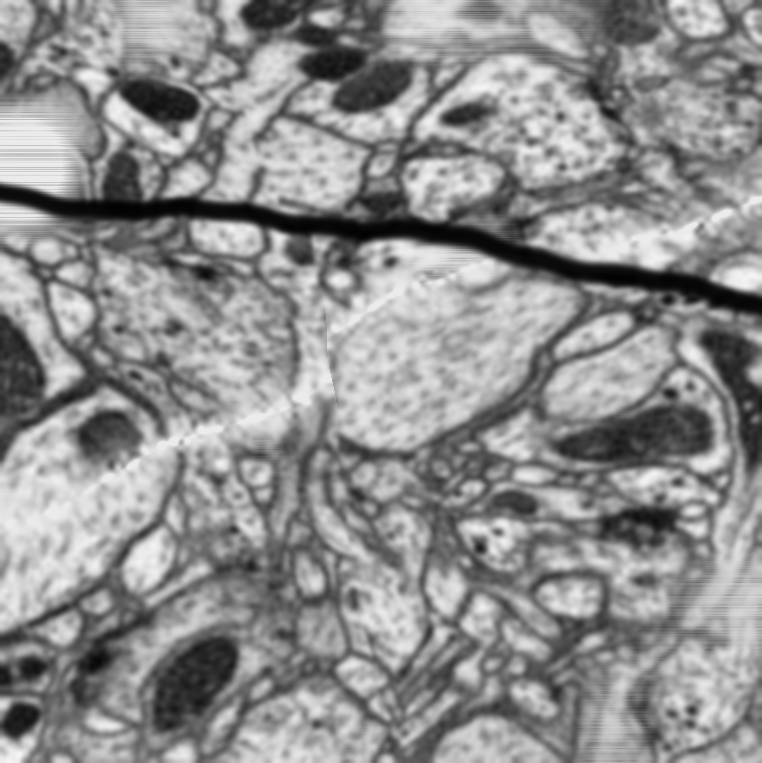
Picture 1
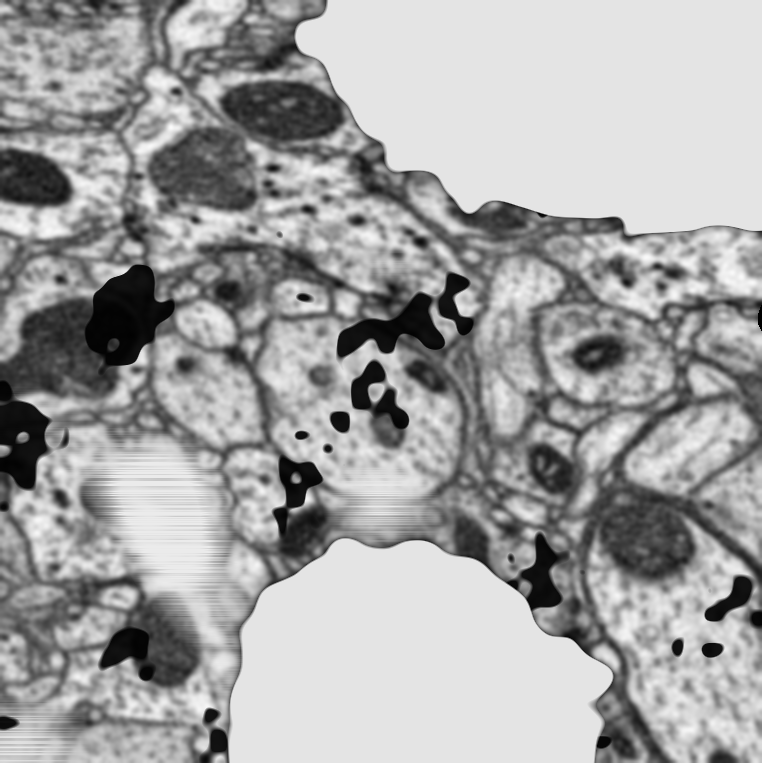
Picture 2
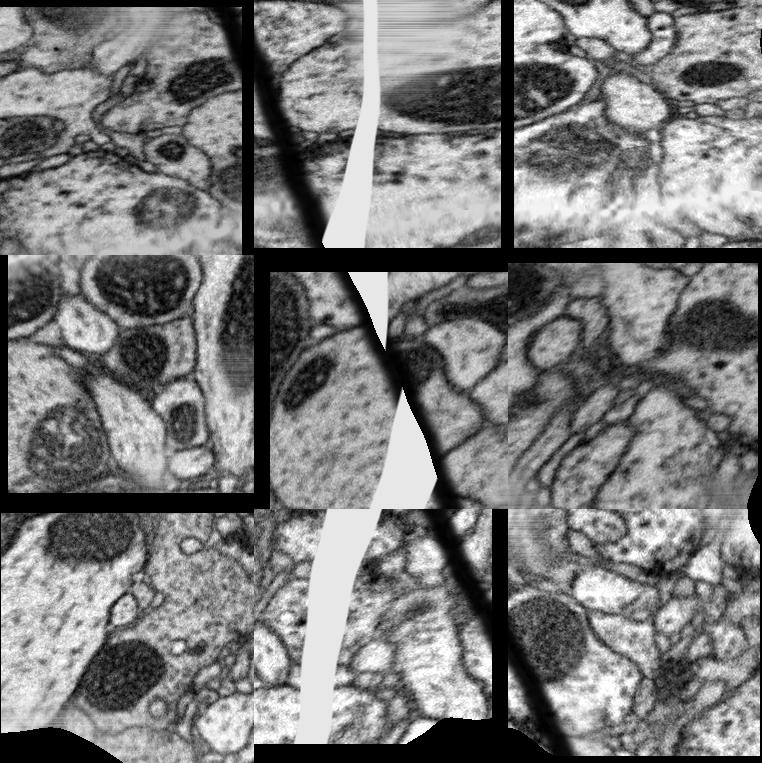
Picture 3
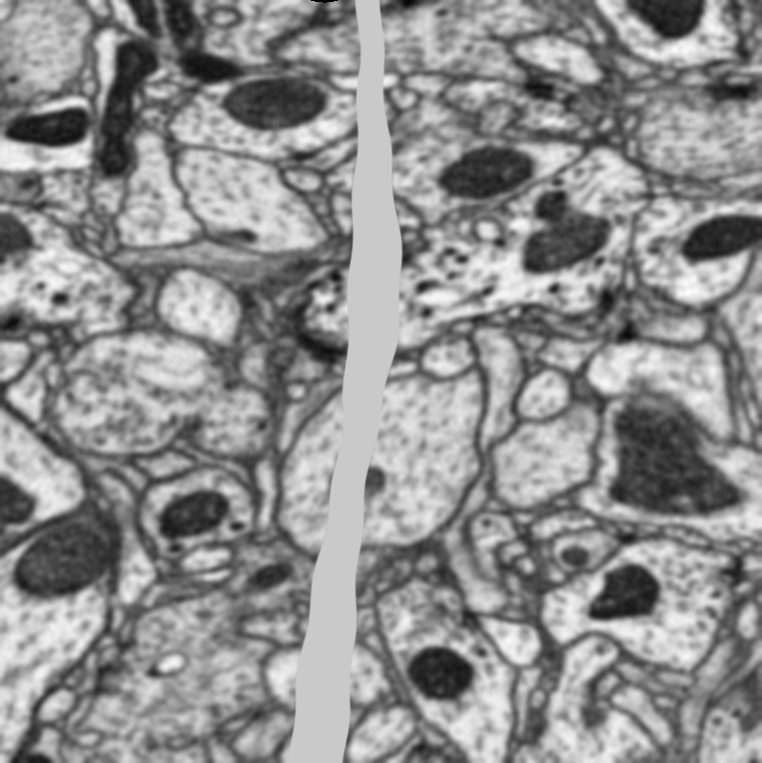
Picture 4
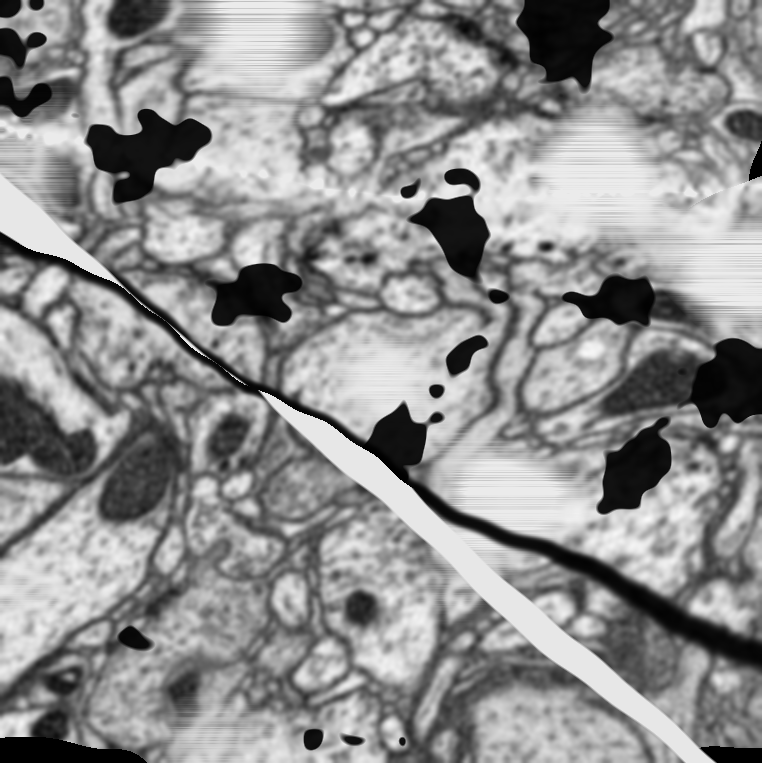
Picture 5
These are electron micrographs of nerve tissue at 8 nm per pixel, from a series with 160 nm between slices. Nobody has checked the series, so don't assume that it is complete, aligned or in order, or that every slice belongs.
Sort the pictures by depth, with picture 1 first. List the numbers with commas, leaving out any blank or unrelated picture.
1, 5, 4, 2, 3

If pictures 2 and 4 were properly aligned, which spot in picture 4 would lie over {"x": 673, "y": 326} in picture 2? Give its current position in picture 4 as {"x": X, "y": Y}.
{"x": 49, "y": 352}

